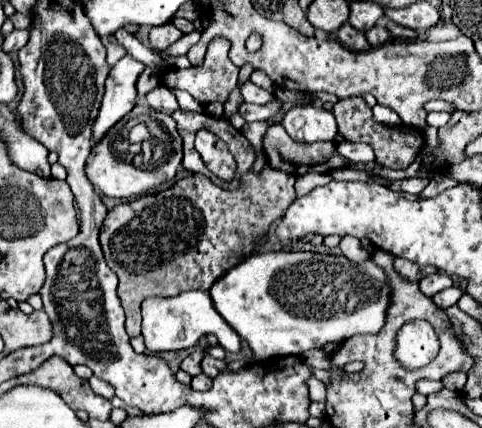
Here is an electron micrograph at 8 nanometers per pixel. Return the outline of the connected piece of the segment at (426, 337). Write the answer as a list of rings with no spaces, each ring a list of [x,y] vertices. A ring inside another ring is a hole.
[[[414,320],[400,328],[396,337],[395,356],[409,370],[428,364],[438,354],[438,336],[424,320]]]

